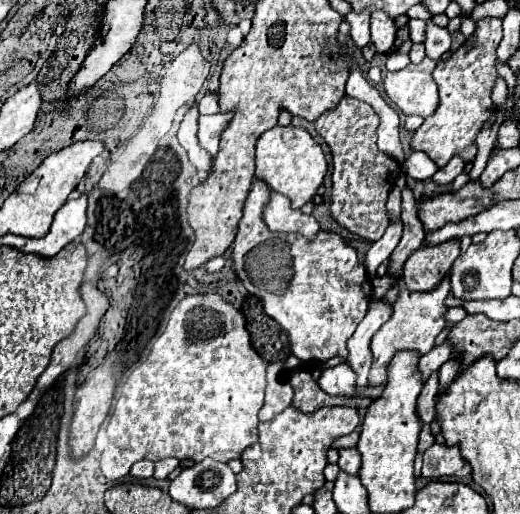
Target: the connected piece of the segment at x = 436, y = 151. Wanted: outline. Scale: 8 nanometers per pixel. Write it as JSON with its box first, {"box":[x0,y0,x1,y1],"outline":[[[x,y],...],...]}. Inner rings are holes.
{"box":[412,17,502,167],"outline":[[[500,17],[480,19],[480,21],[476,21],[476,31],[464,41],[464,45],[460,45],[448,61],[438,61],[438,65],[434,69],[434,81],[438,83],[438,89],[440,89],[440,107],[434,111],[434,115],[426,117],[424,123],[420,125],[420,129],[414,133],[412,149],[426,151],[438,167],[444,167],[454,153],[458,153],[464,161],[474,161],[474,157],[476,157],[476,135],[478,135],[480,127],[484,125],[484,121],[490,115],[494,115],[494,105],[492,105],[490,95],[492,95],[494,83],[498,79],[496,49],[500,45],[500,39],[502,39],[502,19]]]}

